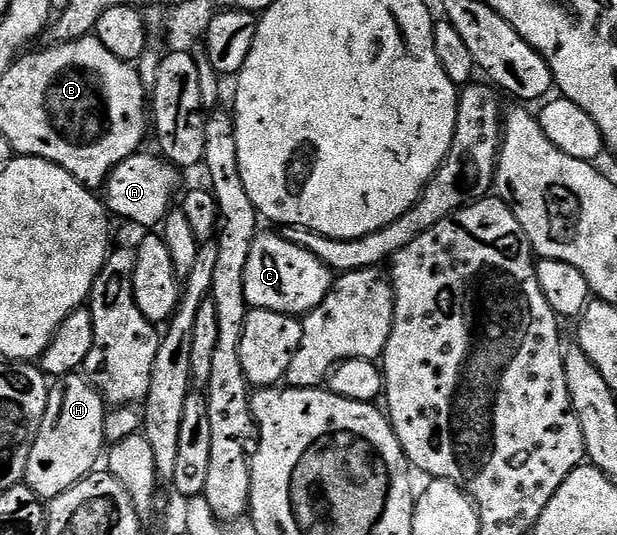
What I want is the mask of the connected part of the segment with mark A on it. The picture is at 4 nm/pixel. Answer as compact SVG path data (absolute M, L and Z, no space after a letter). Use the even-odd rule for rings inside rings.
M140 150L134 156L125 158L125 162L121 162L111 173L105 185L105 204L108 209L116 217L120 216L120 221L129 224L140 224L151 230L162 225L163 221L167 219L168 212L172 211L173 204L171 199L175 196L175 191L179 188L179 176L181 176L180 169L176 168L174 164L168 164L163 159L162 155L154 154L150 156L147 150Z

